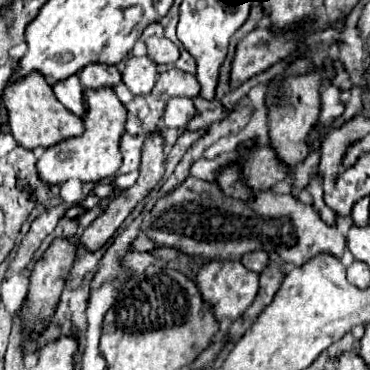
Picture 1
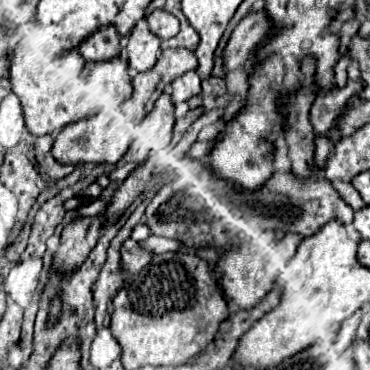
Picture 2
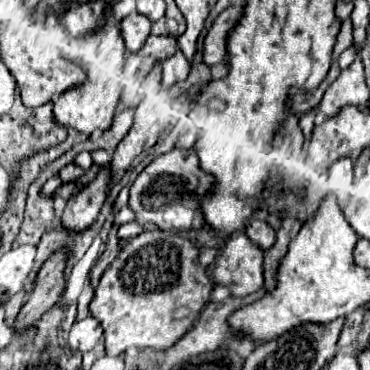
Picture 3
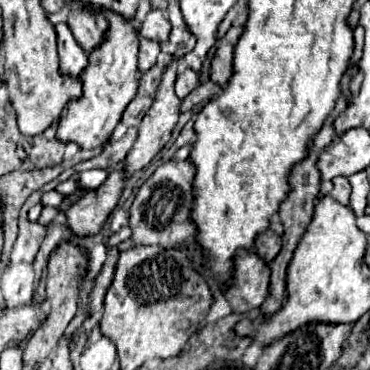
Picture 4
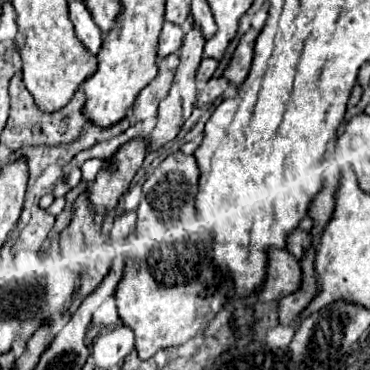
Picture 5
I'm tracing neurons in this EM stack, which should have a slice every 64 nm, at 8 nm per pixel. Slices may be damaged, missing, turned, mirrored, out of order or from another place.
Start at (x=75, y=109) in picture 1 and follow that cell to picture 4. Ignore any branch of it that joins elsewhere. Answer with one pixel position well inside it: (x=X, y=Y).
(x=73, y=59)

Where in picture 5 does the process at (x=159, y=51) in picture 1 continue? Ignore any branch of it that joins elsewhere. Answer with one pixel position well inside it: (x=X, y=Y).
(x=178, y=12)

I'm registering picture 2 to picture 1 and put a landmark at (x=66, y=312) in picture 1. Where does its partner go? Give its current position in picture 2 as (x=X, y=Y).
(x=79, y=300)

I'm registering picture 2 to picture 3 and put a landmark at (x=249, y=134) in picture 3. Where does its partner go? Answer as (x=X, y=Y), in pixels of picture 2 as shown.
(x=265, y=145)

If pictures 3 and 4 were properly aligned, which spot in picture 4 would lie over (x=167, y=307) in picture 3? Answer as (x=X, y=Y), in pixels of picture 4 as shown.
(x=174, y=320)

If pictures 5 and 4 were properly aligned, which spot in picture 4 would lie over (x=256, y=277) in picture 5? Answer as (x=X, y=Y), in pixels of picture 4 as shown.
(x=231, y=290)

